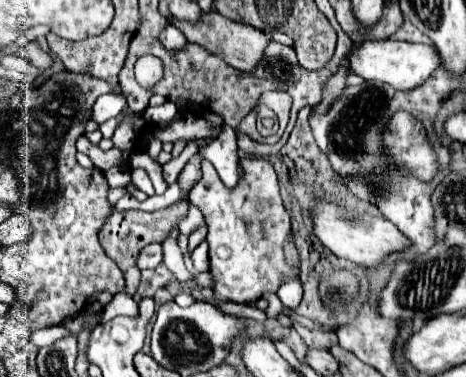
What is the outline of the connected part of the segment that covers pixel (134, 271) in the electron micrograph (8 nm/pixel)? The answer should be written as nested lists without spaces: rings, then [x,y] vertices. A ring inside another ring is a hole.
[[[170,206],[166,210],[158,210],[158,212],[140,212],[140,210],[126,210],[126,212],[118,212],[116,208],[112,208],[110,216],[106,218],[102,230],[100,230],[100,244],[104,248],[104,252],[116,260],[116,264],[120,266],[120,270],[124,272],[126,278],[126,290],[130,296],[136,294],[138,284],[140,284],[140,270],[136,266],[136,258],[140,256],[140,250],[150,244],[150,242],[162,242],[168,234],[170,228],[178,222],[180,216],[186,214],[186,206]]]

